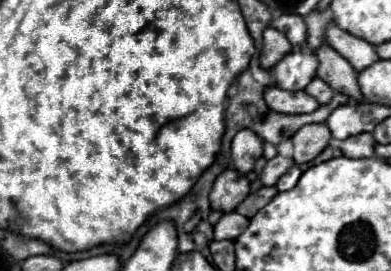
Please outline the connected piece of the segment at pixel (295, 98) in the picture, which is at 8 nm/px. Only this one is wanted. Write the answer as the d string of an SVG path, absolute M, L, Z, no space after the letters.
M269 86L263 96L271 110L283 114L305 114L305 112L315 112L319 108L319 102L303 90L289 92L279 86Z

